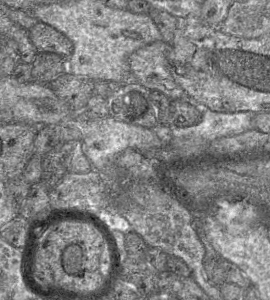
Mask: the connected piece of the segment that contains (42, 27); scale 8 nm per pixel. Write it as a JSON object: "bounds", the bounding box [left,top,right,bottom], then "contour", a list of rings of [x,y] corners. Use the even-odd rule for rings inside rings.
{"bounds":[28,21,73,59],"contour":[[[37,21],[28,30],[28,35],[39,53],[55,53],[68,59],[73,52],[72,42],[46,23]]]}

